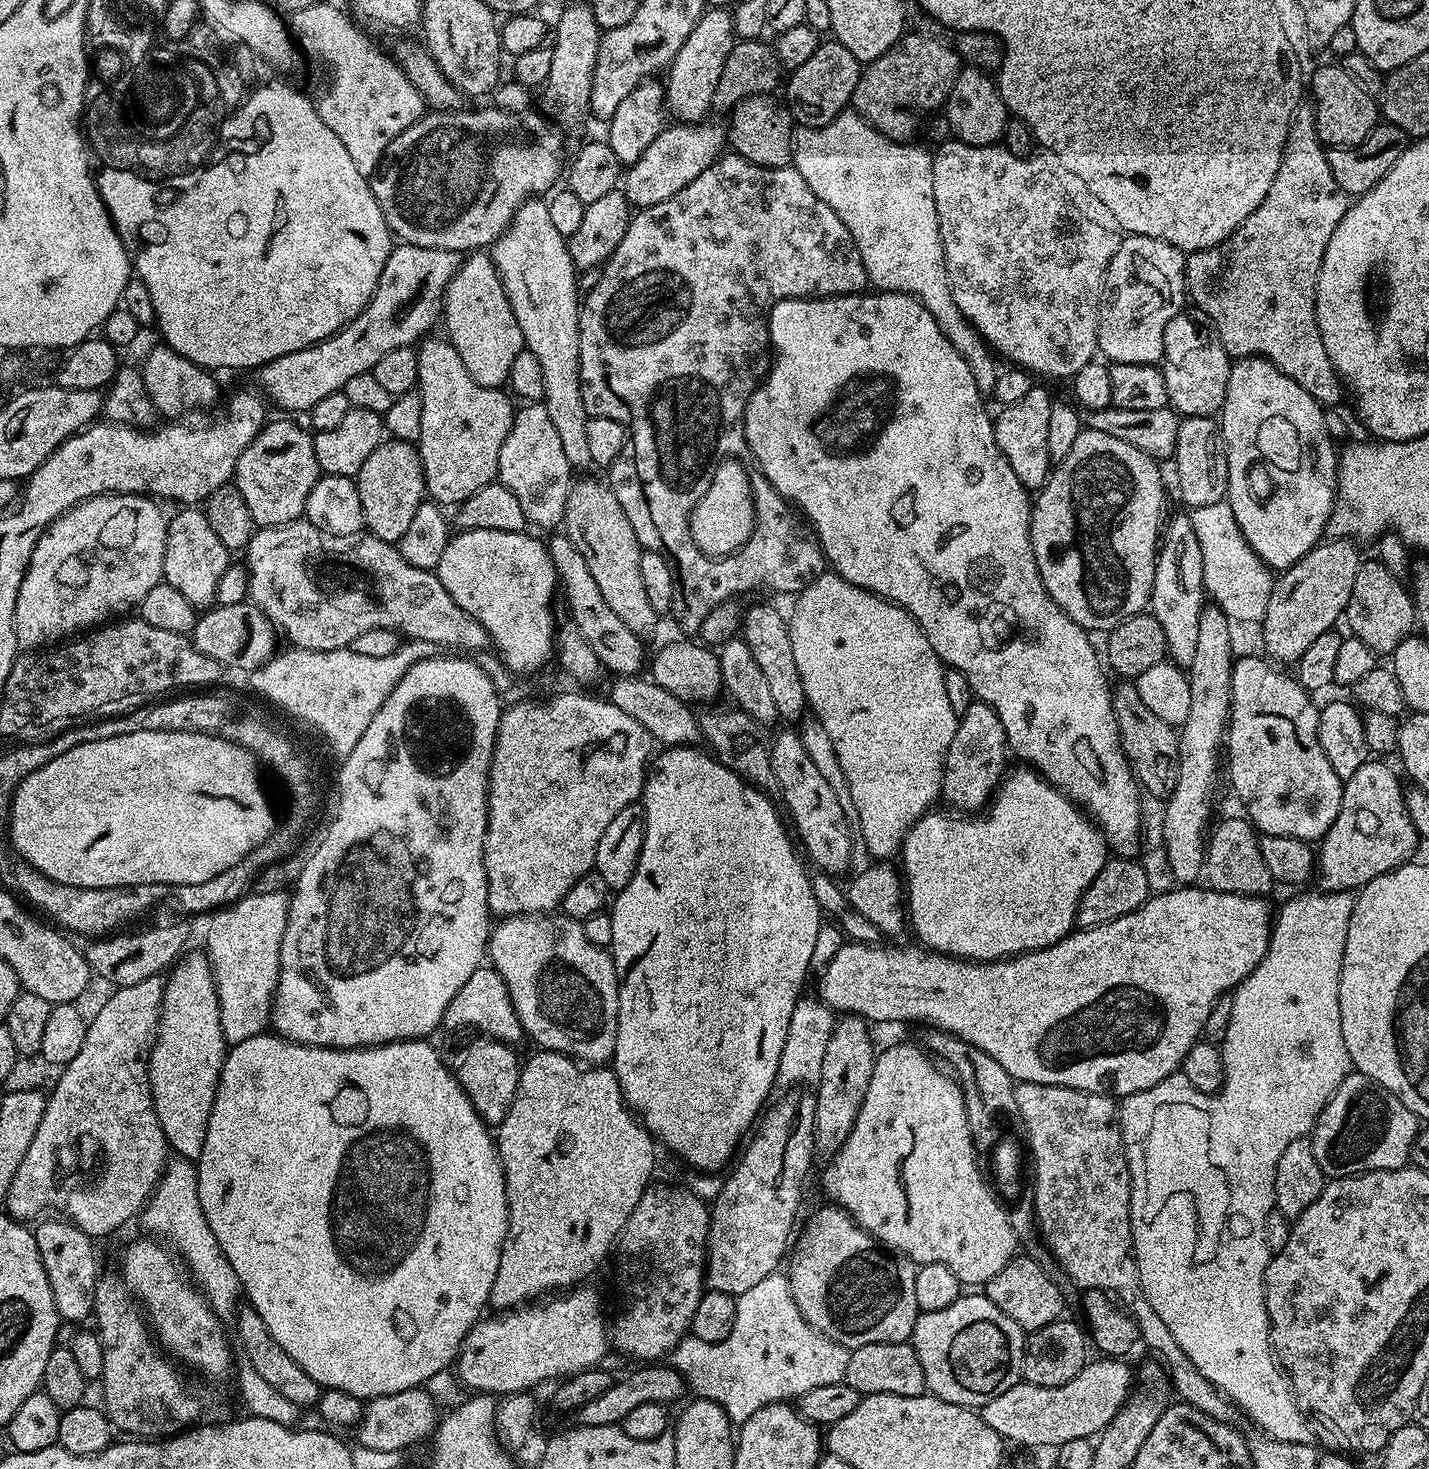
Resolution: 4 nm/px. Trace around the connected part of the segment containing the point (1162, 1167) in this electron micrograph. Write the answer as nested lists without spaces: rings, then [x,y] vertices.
[[[1315,891],[1308,892],[1305,896],[1296,896],[1278,908],[1272,925],[1272,937],[1262,962],[1258,962],[1255,970],[1231,993],[1233,1009],[1230,1026],[1227,1027],[1220,1048],[1224,1059],[1224,1084],[1220,1091],[1215,1093],[1214,1098],[1210,1098],[1209,1093],[1202,1090],[1194,1090],[1194,1086],[1190,1086],[1190,1078],[1177,1074],[1158,1082],[1158,1086],[1150,1090],[1123,1097],[1118,1104],[1120,1137],[1124,1143],[1124,1153],[1132,1179],[1132,1193],[1128,1203],[1132,1219],[1132,1255],[1136,1258],[1140,1288],[1144,1292],[1146,1302],[1150,1302],[1158,1318],[1166,1322],[1166,1330],[1174,1334],[1174,1342],[1182,1346],[1186,1358],[1190,1358],[1190,1362],[1198,1366],[1201,1374],[1221,1394],[1227,1396],[1243,1415],[1245,1412],[1264,1431],[1261,1433],[1265,1437],[1299,1444],[1313,1443],[1314,1432],[1308,1429],[1308,1424],[1304,1421],[1305,1413],[1298,1407],[1291,1383],[1282,1371],[1275,1352],[1272,1351],[1272,1339],[1268,1333],[1268,1310],[1264,1300],[1264,1266],[1269,1255],[1264,1240],[1267,1212],[1271,1211],[1276,1203],[1274,1178],[1278,1170],[1278,1158],[1282,1158],[1282,1150],[1286,1150],[1290,1142],[1305,1139],[1311,1133],[1316,1126],[1316,1119],[1320,1117],[1338,1086],[1342,1086],[1342,1082],[1353,1071],[1350,1050],[1346,1050],[1346,1038],[1342,1038],[1338,986],[1342,974],[1342,958],[1346,950],[1346,934],[1350,930],[1350,914],[1356,902],[1352,892]]]

